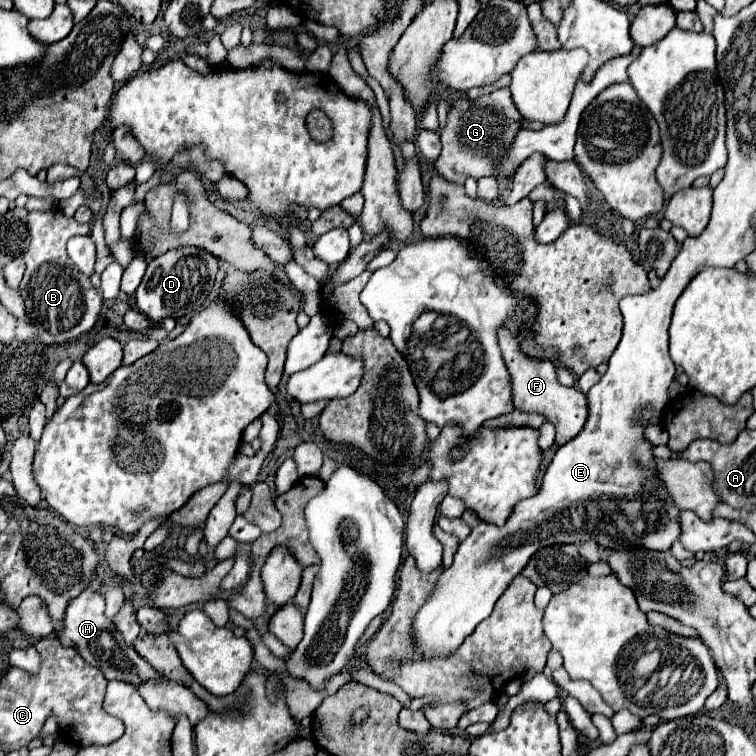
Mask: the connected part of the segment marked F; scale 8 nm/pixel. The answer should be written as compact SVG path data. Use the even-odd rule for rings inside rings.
M499 327L497 331L497 341L499 347L503 351L503 359L505 365L511 373L511 381L513 381L513 405L521 411L529 411L529 413L541 413L547 415L549 421L557 427L557 445L565 445L567 441L571 441L581 429L583 423L587 421L587 399L585 395L575 389L575 387L563 387L557 381L557 369L549 359L533 359L527 357L521 349L519 349L519 341L513 337L513 333L507 327Z

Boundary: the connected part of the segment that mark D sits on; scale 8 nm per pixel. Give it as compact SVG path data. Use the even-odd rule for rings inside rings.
M179 247L167 251L149 263L143 281L135 291L135 305L143 315L147 315L155 323L161 323L167 317L181 319L193 315L203 307L209 291L213 289L217 271L219 261L199 247Z

